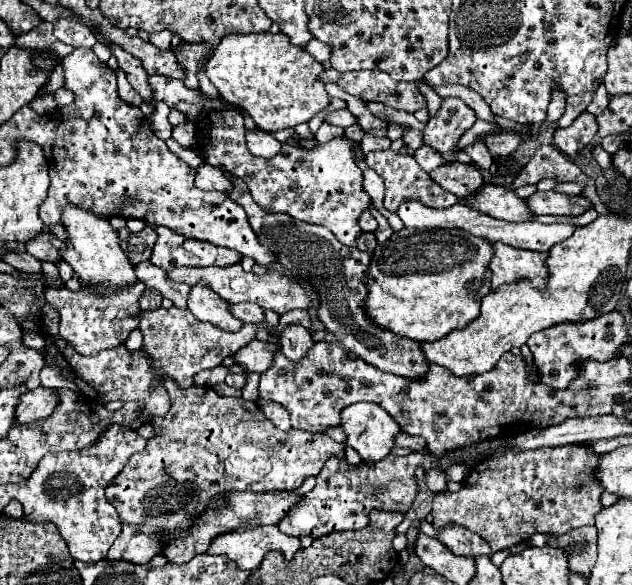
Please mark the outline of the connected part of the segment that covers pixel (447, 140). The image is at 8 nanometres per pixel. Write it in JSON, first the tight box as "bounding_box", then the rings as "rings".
{"bounding_box":[423,97,477,163],"rings":[[[445,97],[441,99],[439,111],[429,117],[423,129],[425,145],[437,149],[445,155],[445,163],[457,161],[455,145],[459,137],[477,121],[477,115],[471,107],[465,105],[459,97]]]}

